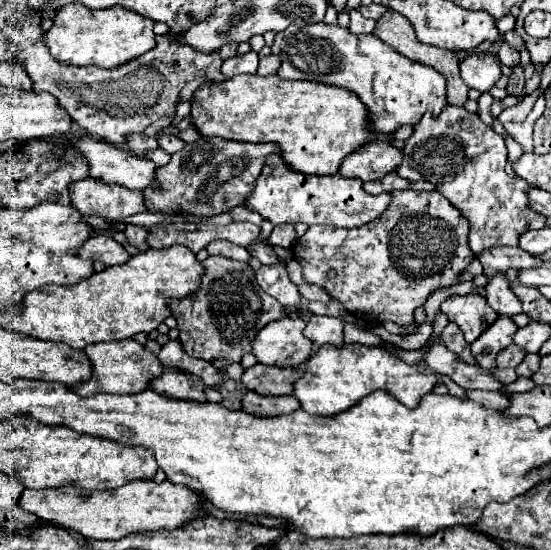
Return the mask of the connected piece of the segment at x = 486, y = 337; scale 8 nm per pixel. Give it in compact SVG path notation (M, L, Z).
M500 315L496 319L496 323L492 323L470 347L472 347L472 353L478 361L480 367L484 369L492 369L496 367L494 359L496 359L496 353L504 347L508 347L512 343L512 337L516 333L516 323L510 319L510 317L504 317Z

